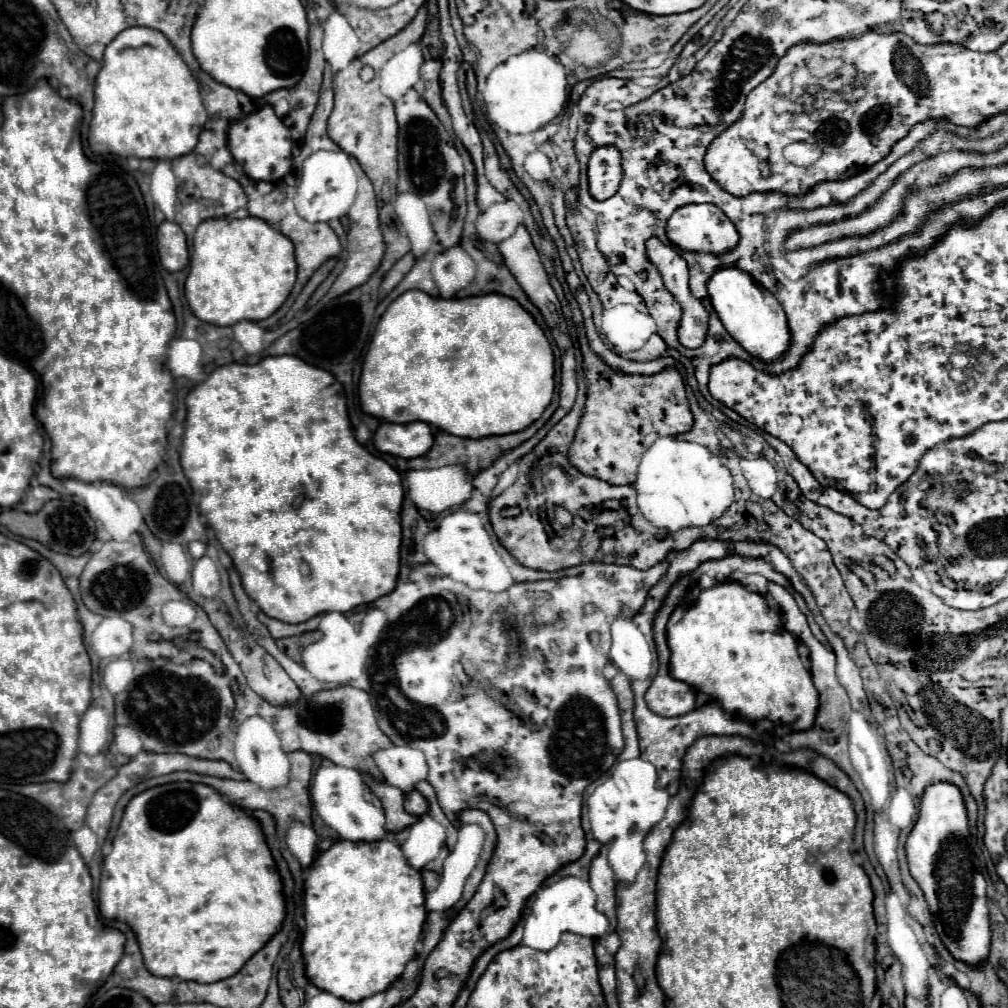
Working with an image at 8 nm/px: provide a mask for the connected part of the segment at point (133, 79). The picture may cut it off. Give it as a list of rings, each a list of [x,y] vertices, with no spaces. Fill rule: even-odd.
[[[132,26],[122,30],[104,50],[102,68],[94,80],[94,110],[88,134],[88,146],[94,154],[116,154],[124,158],[152,158],[174,160],[186,156],[198,144],[198,136],[208,120],[198,82],[190,74],[186,62],[168,42],[168,38],[146,26]]]

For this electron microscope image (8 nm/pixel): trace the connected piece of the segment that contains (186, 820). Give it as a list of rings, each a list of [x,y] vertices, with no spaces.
[[[176,782],[166,786],[150,788],[138,796],[134,796],[120,820],[118,832],[112,842],[112,852],[104,858],[102,864],[102,880],[98,888],[98,910],[108,920],[126,922],[132,932],[136,934],[136,940],[140,944],[146,968],[154,976],[164,978],[178,978],[178,980],[194,980],[194,982],[218,982],[218,978],[230,978],[230,974],[236,974],[242,968],[242,962],[254,954],[254,950],[260,950],[282,926],[284,920],[284,898],[282,898],[282,884],[280,876],[274,868],[272,854],[266,846],[264,834],[260,824],[244,814],[240,808],[230,806],[216,790],[204,784],[190,784],[190,782]]]

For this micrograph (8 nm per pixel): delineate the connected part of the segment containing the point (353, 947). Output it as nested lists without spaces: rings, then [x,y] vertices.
[[[338,840],[324,850],[308,870],[304,880],[304,920],[304,976],[324,992],[346,1002],[360,1002],[376,992],[384,992],[396,978],[400,978],[404,966],[414,958],[422,924],[426,920],[422,876],[408,866],[400,846],[392,840]]]

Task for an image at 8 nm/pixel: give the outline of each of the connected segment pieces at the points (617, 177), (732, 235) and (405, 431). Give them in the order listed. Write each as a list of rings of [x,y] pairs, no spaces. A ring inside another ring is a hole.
[[[612,144],[596,146],[588,160],[590,194],[596,200],[608,200],[618,192],[622,180],[622,156]]]
[[[690,204],[678,208],[666,226],[668,240],[684,250],[690,252],[712,252],[712,254],[722,254],[724,250],[732,250],[738,244],[738,234],[732,230],[734,224],[718,210],[714,204]]]
[[[384,422],[374,432],[374,446],[382,454],[400,458],[418,458],[430,450],[434,442],[432,428],[426,422],[390,424]]]

